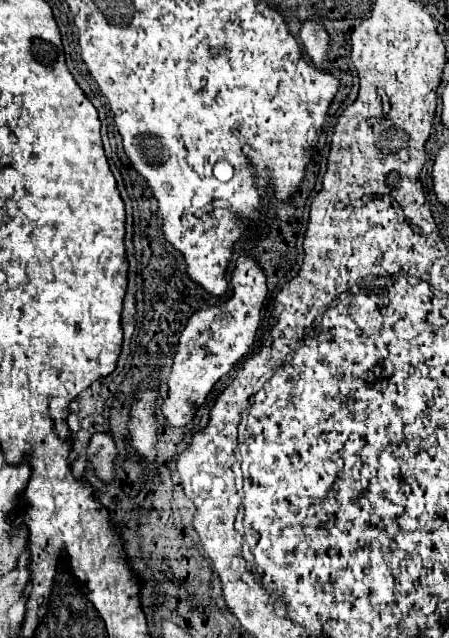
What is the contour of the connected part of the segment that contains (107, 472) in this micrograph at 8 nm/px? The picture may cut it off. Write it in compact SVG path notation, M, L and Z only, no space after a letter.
M93 434L91 440L89 440L89 446L87 446L87 460L91 462L93 466L93 472L109 482L113 478L113 460L115 460L117 452L115 452L115 444L113 444L113 438L111 434Z

